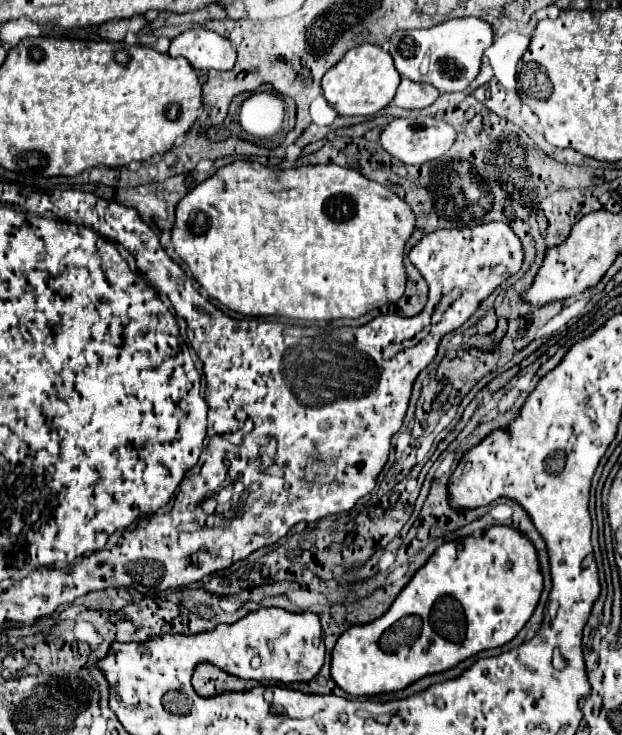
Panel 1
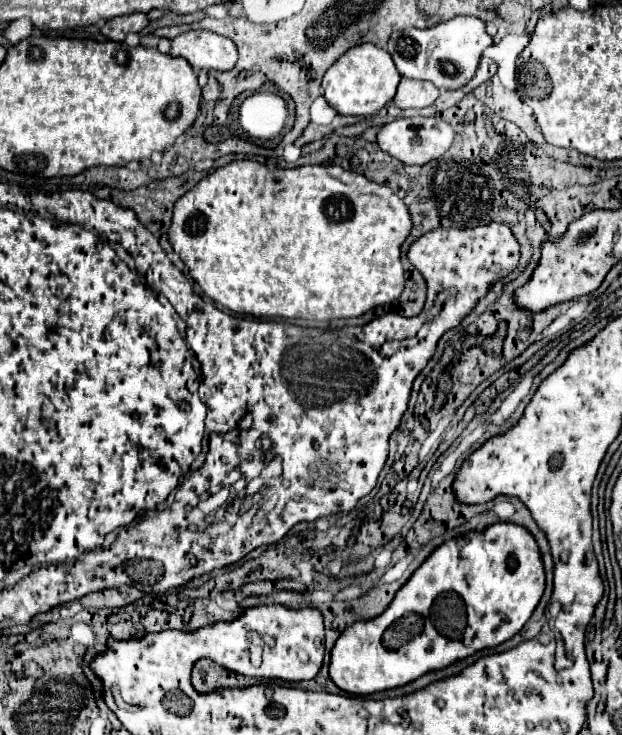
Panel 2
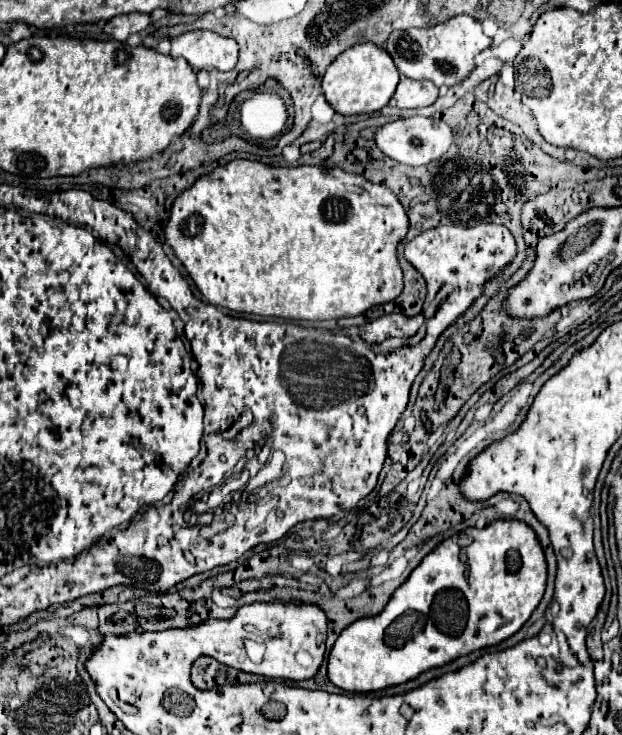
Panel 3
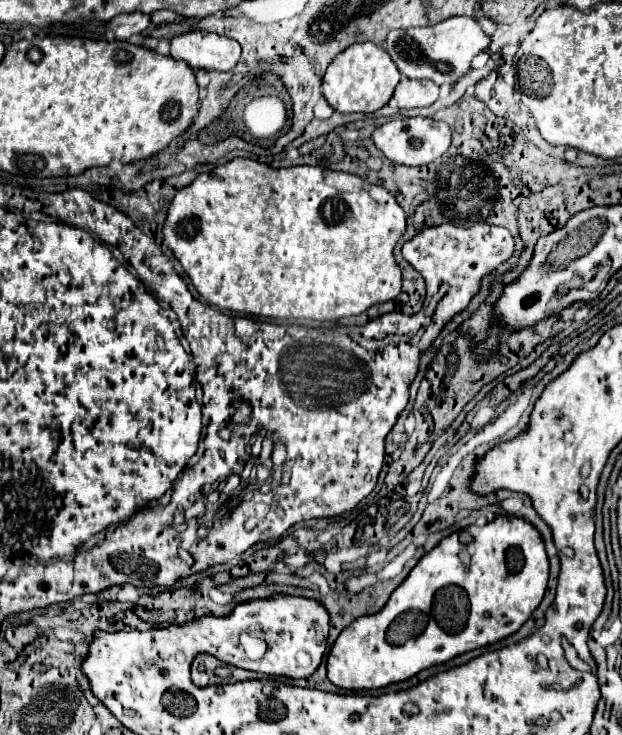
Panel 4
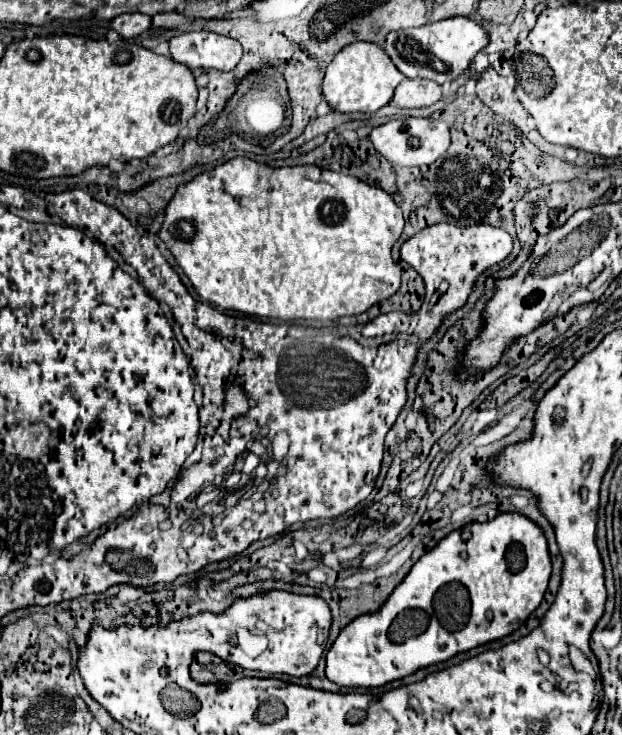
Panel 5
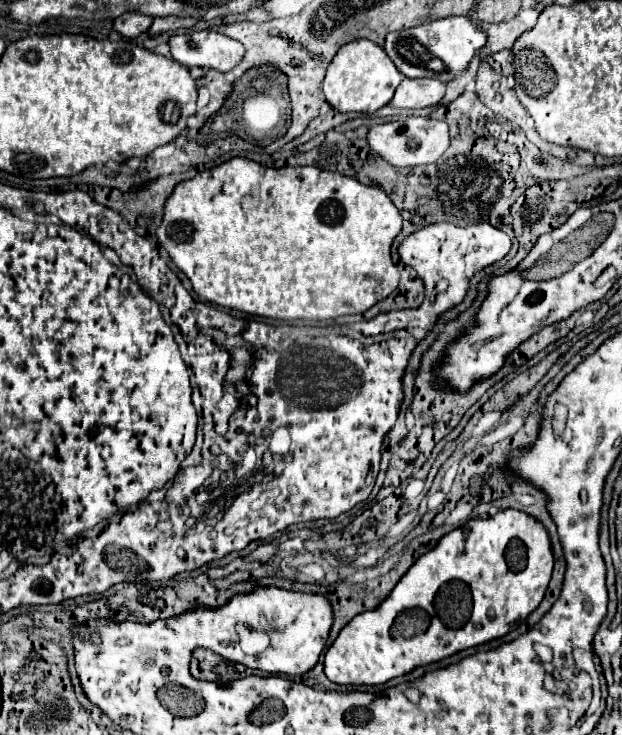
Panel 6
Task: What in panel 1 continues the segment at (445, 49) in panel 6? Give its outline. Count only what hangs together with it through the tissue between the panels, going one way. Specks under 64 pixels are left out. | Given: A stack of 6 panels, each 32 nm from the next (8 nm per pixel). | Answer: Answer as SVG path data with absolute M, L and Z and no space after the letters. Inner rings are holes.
M454 18L426 30L398 30L390 38L390 56L400 76L428 82L440 92L460 92L476 80L484 50L492 44L492 26L480 18Z

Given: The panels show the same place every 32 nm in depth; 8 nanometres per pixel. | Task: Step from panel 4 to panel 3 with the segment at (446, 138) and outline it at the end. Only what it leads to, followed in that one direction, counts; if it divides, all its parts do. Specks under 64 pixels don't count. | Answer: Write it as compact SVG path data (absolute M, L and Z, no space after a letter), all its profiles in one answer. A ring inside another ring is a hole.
M412 116L412 118L398 118L394 122L384 124L376 132L376 144L378 148L408 166L422 166L428 164L436 158L440 158L452 144L452 128L446 122L434 120L434 118L424 118L424 116Z

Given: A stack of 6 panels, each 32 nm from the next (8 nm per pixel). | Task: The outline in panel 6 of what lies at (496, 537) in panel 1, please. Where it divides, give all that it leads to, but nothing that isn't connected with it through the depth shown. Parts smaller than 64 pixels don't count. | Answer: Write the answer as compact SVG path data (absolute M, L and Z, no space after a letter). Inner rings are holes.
M502 510L488 520L470 520L464 528L446 534L430 552L402 576L390 596L370 612L350 620L326 652L324 672L328 680L342 686L378 686L404 676L418 666L444 660L460 650L502 638L522 624L542 602L550 582L554 556L544 526L526 512Z

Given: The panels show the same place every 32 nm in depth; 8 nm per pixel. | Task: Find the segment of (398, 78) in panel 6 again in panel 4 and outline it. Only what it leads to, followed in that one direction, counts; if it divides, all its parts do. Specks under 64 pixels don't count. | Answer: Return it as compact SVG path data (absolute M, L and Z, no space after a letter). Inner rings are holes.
M362 42L348 46L334 58L322 80L322 94L336 112L370 114L388 104L398 82L400 82L400 72L394 66L388 52L372 42Z

